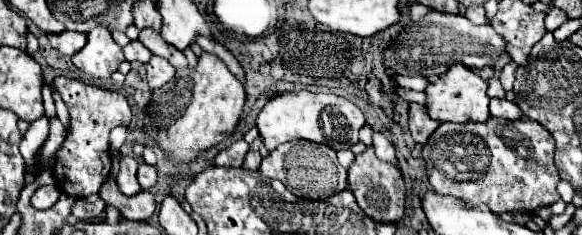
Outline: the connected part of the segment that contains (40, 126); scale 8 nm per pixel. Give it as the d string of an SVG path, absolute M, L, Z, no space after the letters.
M43 115L37 121L33 121L27 129L27 133L23 135L21 141L21 155L25 159L27 165L27 175L31 181L35 181L39 177L39 151L45 145L49 137L49 119Z

